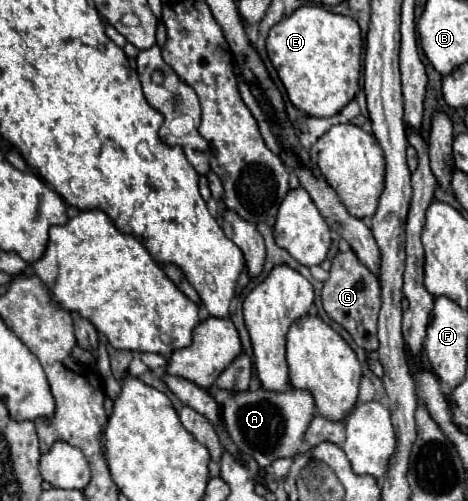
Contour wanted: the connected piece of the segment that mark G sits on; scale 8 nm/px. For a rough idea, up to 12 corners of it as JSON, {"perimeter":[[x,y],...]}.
{"perimeter":[[351,249],[333,257],[323,309],[375,353],[379,277]]}

